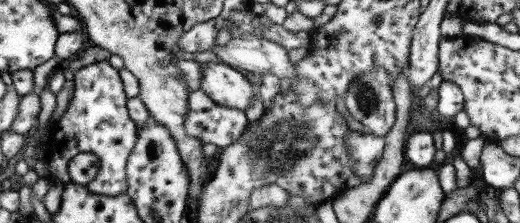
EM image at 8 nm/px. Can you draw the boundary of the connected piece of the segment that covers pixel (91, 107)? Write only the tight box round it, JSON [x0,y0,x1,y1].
[41,61,136,196]

